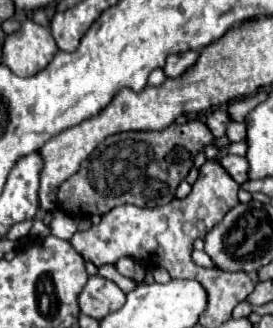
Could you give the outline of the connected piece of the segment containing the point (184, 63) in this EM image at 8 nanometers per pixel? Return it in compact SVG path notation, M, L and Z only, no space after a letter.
M188 50L188 52L180 52L180 54L170 54L164 66L164 74L168 78L178 78L180 74L184 74L190 66L194 66L198 62L200 52L196 50Z

